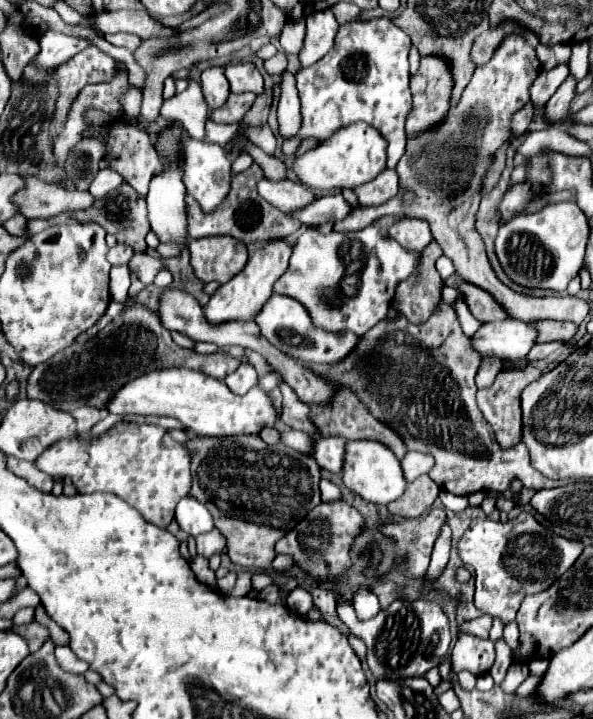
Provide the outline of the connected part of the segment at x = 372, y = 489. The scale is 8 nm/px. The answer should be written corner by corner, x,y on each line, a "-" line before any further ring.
376,440
346,442
342,480
354,494
360,494
364,500
374,502
374,504
384,504
384,506
388,502
398,500
402,496
402,492
406,490
406,480
402,476
400,460
392,454
392,450
388,446
384,446
382,442
376,442

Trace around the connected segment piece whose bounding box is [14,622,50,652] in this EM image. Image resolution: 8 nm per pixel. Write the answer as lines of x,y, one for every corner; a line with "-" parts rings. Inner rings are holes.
34,622
34,624
30,624
30,626
20,626
20,628
14,628
14,630
28,640
30,652
36,652
36,650
50,638
48,630
46,630
44,626
40,626
38,622

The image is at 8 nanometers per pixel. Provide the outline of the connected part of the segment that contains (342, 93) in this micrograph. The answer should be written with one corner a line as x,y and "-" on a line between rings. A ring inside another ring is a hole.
390,18
356,20
338,28
334,48
316,66
300,68
296,86
302,102
300,138
328,140
336,130
358,120
368,122
388,142
388,168
396,168
406,152
406,118
412,112
408,52
410,38

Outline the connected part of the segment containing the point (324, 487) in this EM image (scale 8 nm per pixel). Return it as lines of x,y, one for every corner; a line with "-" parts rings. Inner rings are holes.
320,480
320,492
322,492
322,500
324,500
324,502
342,500
342,494
340,494
338,486
332,484
330,480

